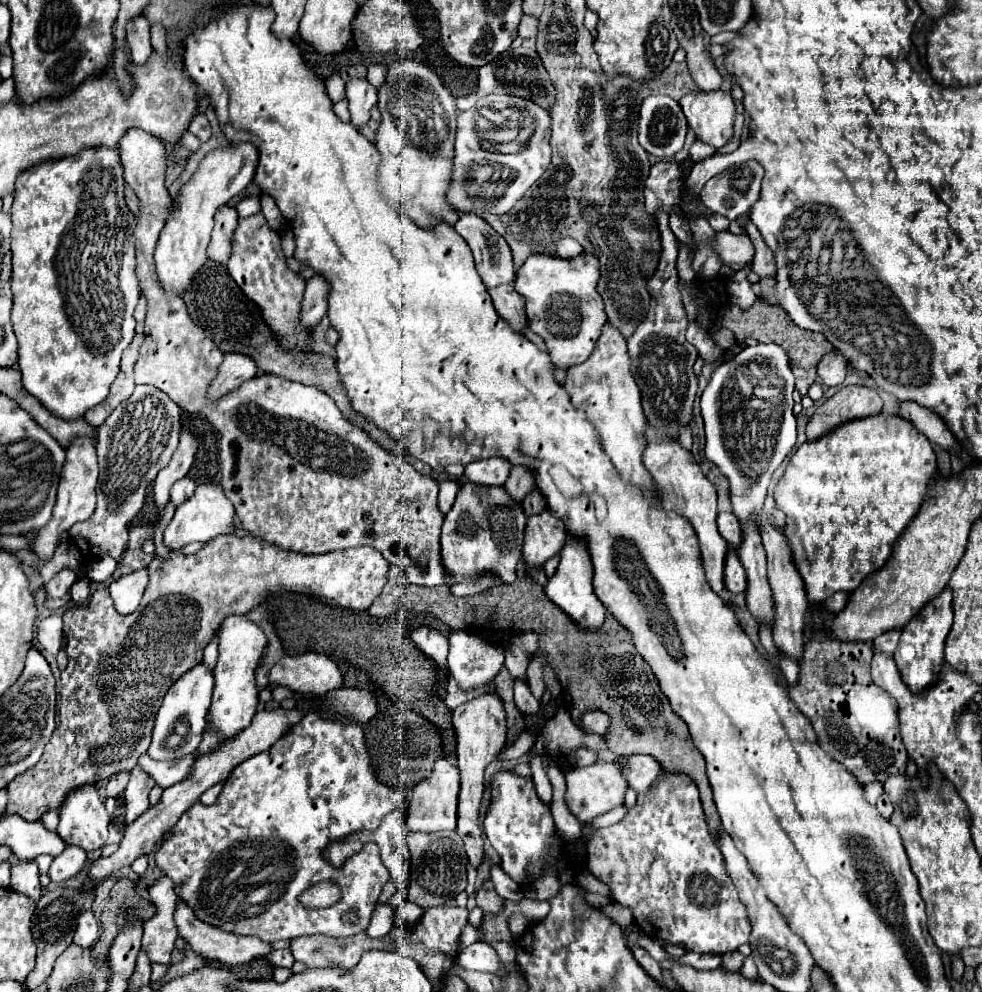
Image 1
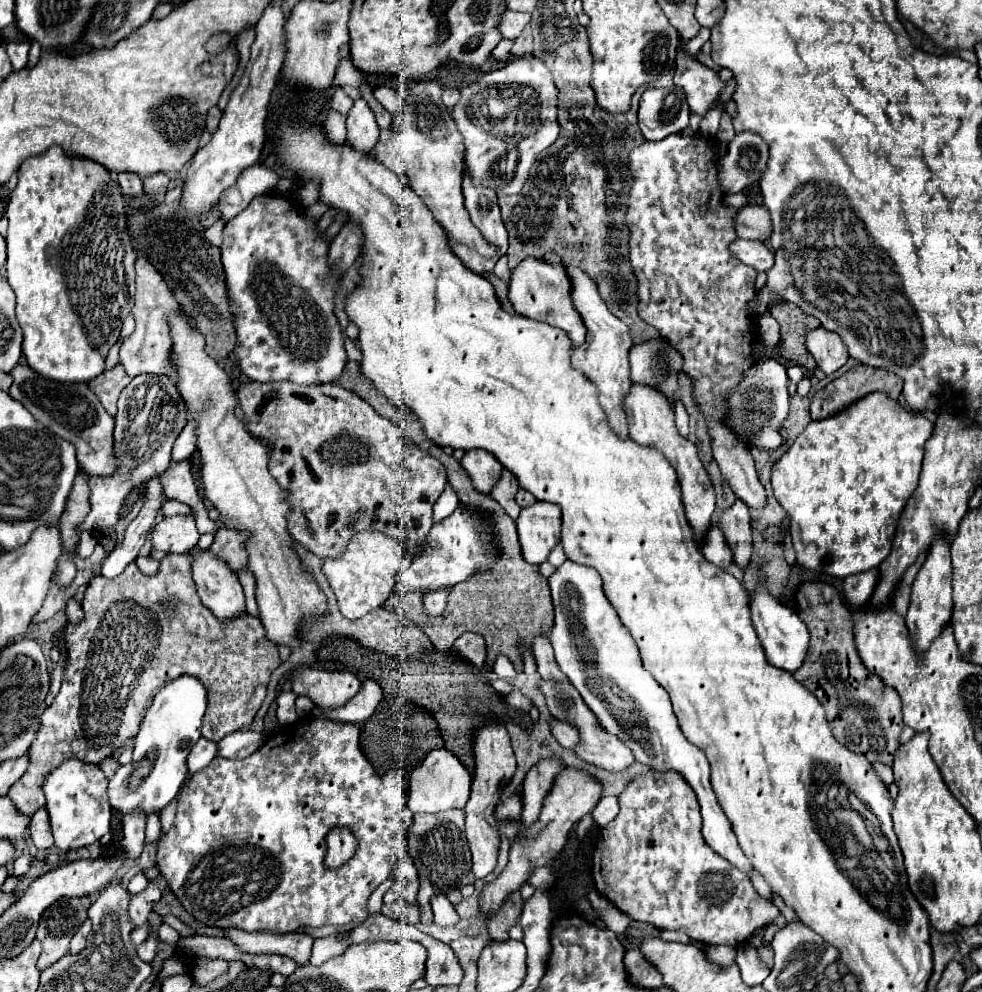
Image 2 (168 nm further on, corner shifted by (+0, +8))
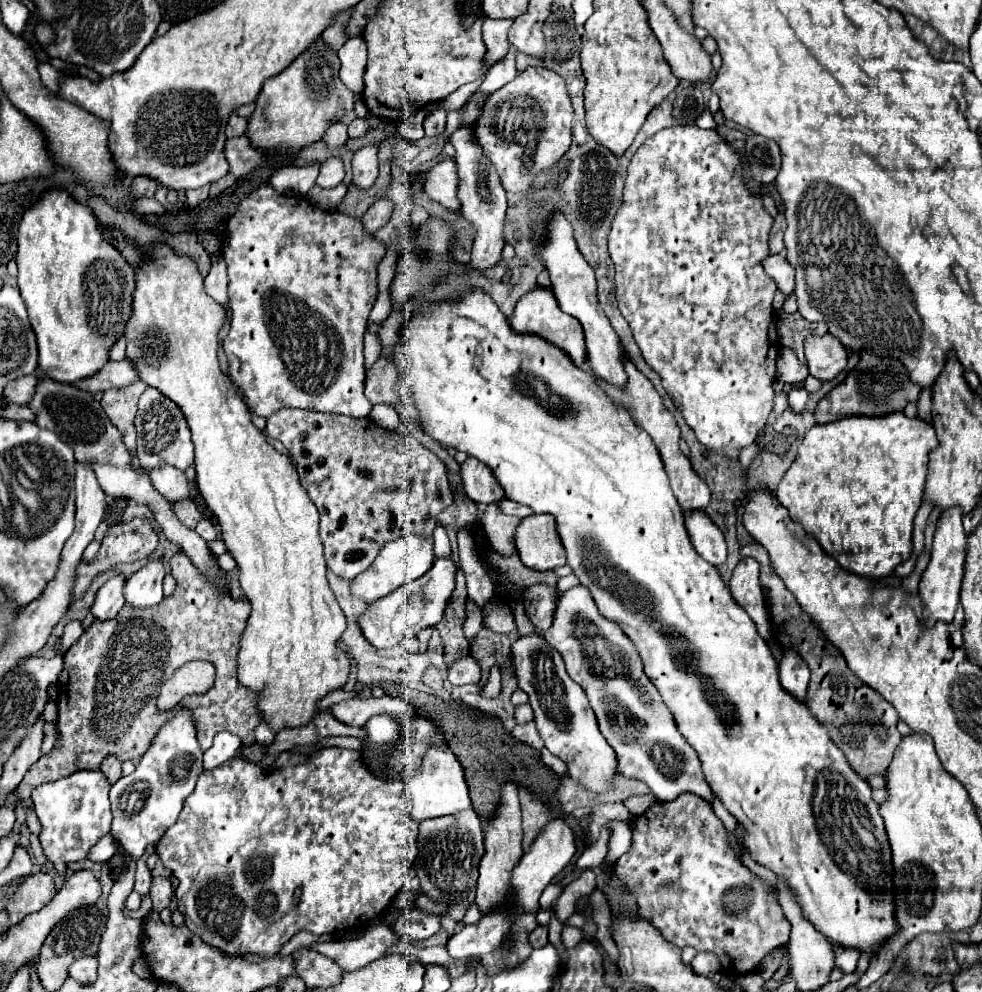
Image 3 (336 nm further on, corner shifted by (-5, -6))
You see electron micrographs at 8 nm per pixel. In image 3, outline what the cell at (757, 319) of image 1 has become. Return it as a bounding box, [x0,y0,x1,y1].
[777,312,827,364]

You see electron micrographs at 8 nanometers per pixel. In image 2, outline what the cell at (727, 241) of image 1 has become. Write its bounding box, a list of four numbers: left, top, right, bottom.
[730,238,774,272]

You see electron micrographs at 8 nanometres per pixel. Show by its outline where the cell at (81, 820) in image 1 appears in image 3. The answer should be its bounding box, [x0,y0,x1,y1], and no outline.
[33,770,111,868]

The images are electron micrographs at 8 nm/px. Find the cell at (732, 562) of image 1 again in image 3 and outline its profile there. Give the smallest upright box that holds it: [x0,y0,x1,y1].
[685,512,727,568]

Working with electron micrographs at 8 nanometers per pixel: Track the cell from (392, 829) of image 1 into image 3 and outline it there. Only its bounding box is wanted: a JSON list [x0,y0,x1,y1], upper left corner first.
[393,906,441,940]

